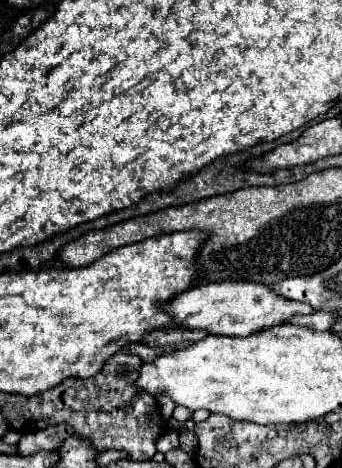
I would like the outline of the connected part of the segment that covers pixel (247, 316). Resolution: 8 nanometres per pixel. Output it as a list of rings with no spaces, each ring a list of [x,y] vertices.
[[[216,282],[190,288],[180,294],[176,300],[164,304],[166,312],[182,326],[190,330],[208,330],[210,334],[224,336],[250,336],[260,330],[268,330],[288,322],[296,314],[312,314],[312,306],[288,300],[280,294],[274,294],[272,288],[260,282]]]

